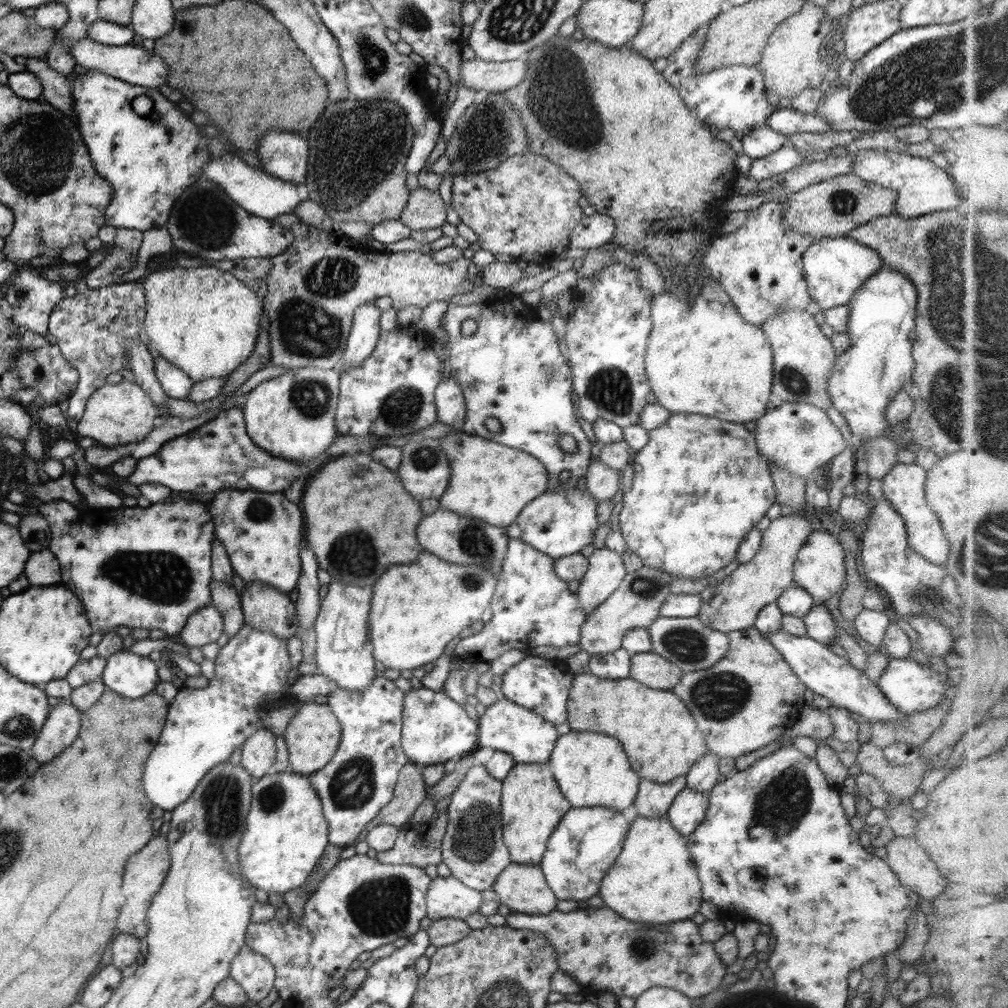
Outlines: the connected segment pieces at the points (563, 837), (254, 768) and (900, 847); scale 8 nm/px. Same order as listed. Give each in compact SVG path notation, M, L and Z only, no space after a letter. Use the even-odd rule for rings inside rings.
M572 807L548 839L539 865L546 882L560 900L587 901L600 890L600 881L616 862L631 823L620 810Z
M262 728L246 739L242 745L242 765L255 779L262 778L273 771L277 757L275 735Z
M896 836L887 844L886 850L888 856L885 861L904 886L928 900L935 899L941 892L944 892L949 880L938 870L935 862L916 840L916 836Z

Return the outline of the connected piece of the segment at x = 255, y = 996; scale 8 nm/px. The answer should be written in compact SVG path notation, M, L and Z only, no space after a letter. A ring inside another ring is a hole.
M242 946L230 966L230 977L248 995L248 1000L258 1003L274 990L275 969L266 956L256 954L250 946Z

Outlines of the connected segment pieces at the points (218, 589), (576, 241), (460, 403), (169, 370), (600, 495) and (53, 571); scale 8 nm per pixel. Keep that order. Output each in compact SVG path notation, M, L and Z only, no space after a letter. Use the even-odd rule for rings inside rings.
M212 578L210 581L210 597L212 606L215 606L223 616L225 633L230 637L236 634L245 622L241 609L240 598L233 586Z
M602 213L584 215L570 234L570 248L599 249L612 243L615 231L614 219Z
M443 377L435 390L435 405L439 423L454 426L458 431L462 428L466 416L465 396L460 383L453 378Z
M161 356L154 358L155 373L170 398L184 399L195 383L181 368Z
M592 458L586 476L586 490L598 502L612 500L619 492L620 474L610 466L602 464L597 458Z
M50 549L32 552L28 562L30 564L25 564L24 573L32 586L51 587L60 584L60 561Z

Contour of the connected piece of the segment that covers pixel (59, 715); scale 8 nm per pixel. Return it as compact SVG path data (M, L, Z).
M64 699L56 704L31 748L31 757L43 765L56 759L81 734L81 709Z

